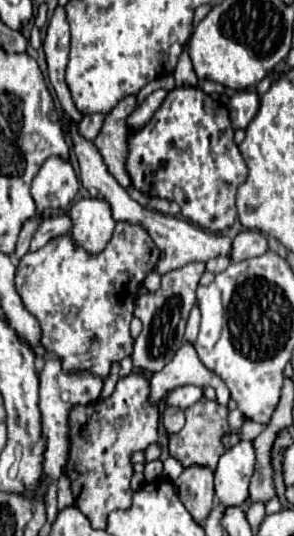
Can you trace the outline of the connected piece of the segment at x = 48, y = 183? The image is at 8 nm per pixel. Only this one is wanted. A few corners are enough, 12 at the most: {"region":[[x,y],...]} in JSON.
{"region":[[57,155],[41,165],[31,185],[37,211],[71,205],[79,179]]}

